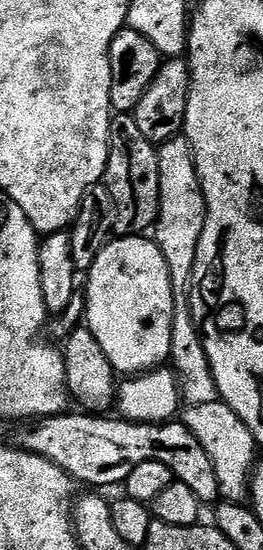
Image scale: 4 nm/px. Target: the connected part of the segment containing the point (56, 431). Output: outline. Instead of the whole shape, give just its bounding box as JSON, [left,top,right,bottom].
[17,412,220,506]

